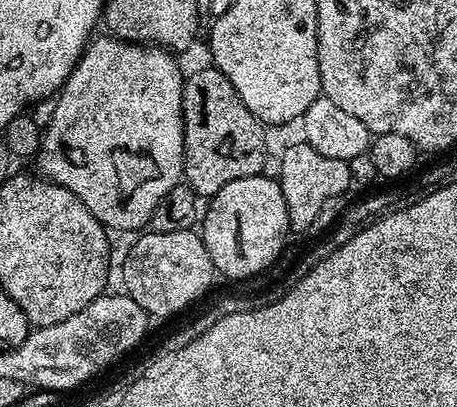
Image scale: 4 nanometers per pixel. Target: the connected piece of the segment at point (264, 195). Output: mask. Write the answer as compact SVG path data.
M266 174L236 178L236 182L228 182L224 190L209 197L207 204L200 220L200 235L219 277L246 280L258 276L281 254L290 223L277 179L269 180Z

